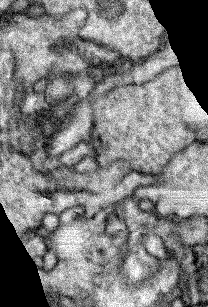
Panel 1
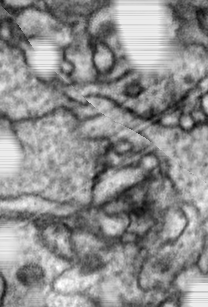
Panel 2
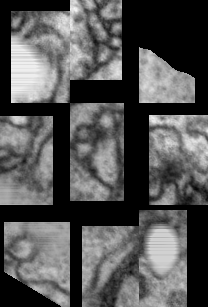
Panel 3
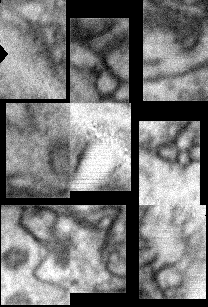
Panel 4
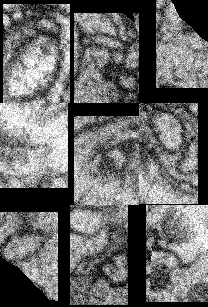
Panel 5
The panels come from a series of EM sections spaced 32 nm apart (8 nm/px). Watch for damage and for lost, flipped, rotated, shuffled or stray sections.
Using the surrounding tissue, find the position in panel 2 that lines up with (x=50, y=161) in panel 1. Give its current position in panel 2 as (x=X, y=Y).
(x=151, y=164)

